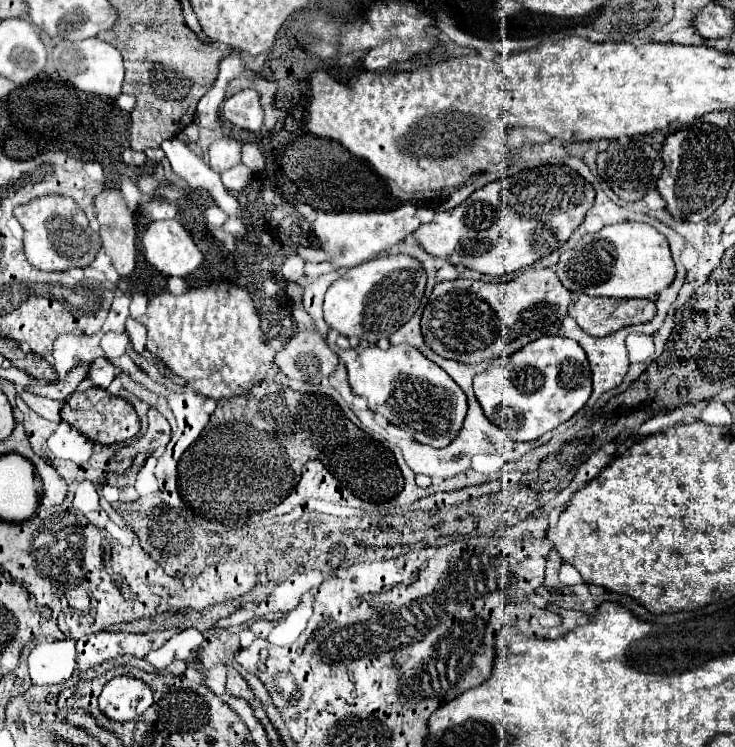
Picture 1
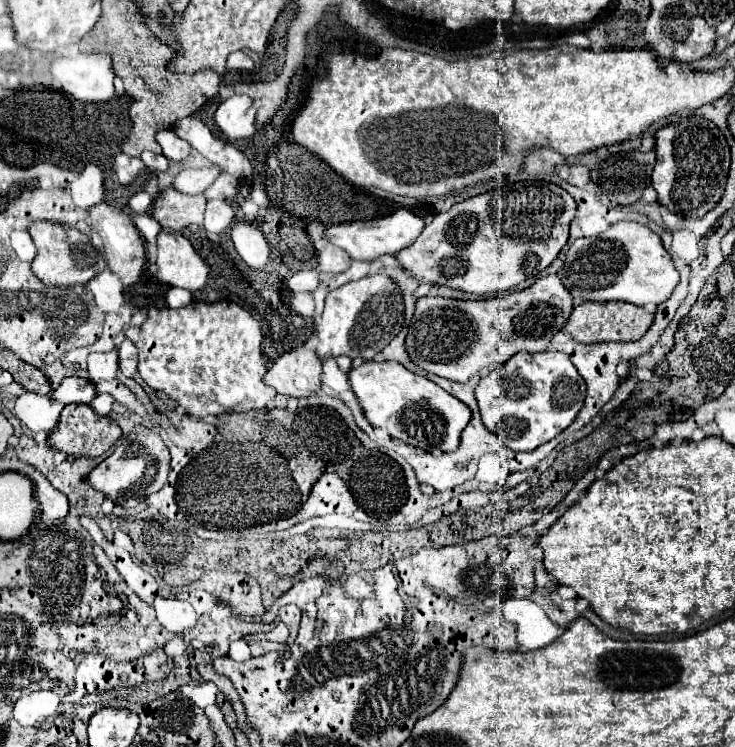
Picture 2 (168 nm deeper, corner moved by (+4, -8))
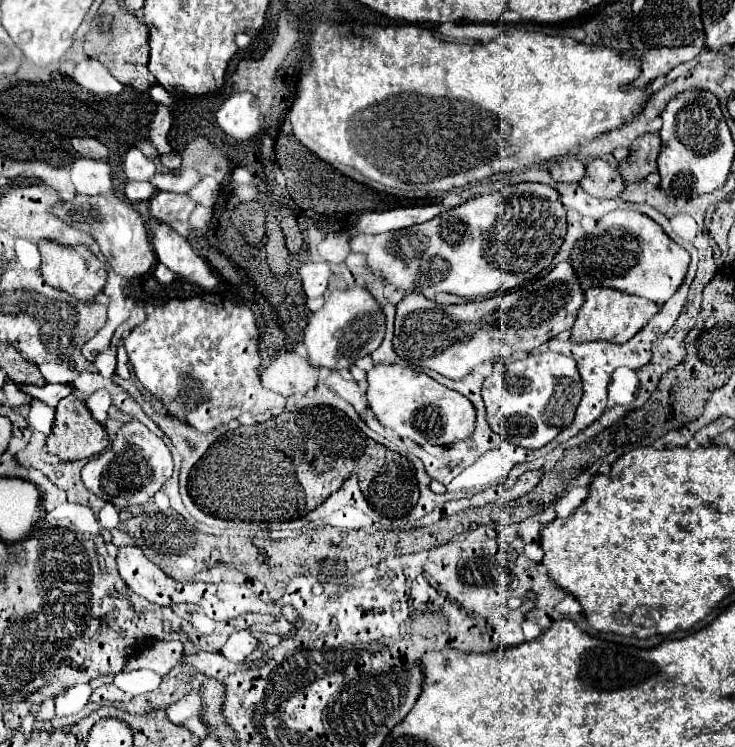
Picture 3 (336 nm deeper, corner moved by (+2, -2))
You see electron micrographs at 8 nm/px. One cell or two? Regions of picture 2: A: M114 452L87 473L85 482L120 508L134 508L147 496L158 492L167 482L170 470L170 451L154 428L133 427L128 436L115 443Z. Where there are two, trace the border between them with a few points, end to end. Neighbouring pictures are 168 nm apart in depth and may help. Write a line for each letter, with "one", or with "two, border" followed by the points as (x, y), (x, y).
A: one

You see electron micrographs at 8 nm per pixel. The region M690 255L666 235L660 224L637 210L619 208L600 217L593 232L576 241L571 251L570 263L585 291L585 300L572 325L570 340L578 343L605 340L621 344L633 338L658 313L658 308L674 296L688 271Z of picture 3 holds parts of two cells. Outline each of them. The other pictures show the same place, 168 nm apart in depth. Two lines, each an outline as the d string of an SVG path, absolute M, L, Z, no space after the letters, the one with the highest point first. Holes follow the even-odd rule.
M619 208L600 217L593 232L576 241L570 263L582 291L592 287L612 288L663 306L684 281L691 261L690 255L646 214Z
M592 287L585 290L585 300L578 310L576 320L571 329L570 340L584 343L605 340L621 344L633 338L654 315L658 313L658 304L633 296L627 292L605 287Z

